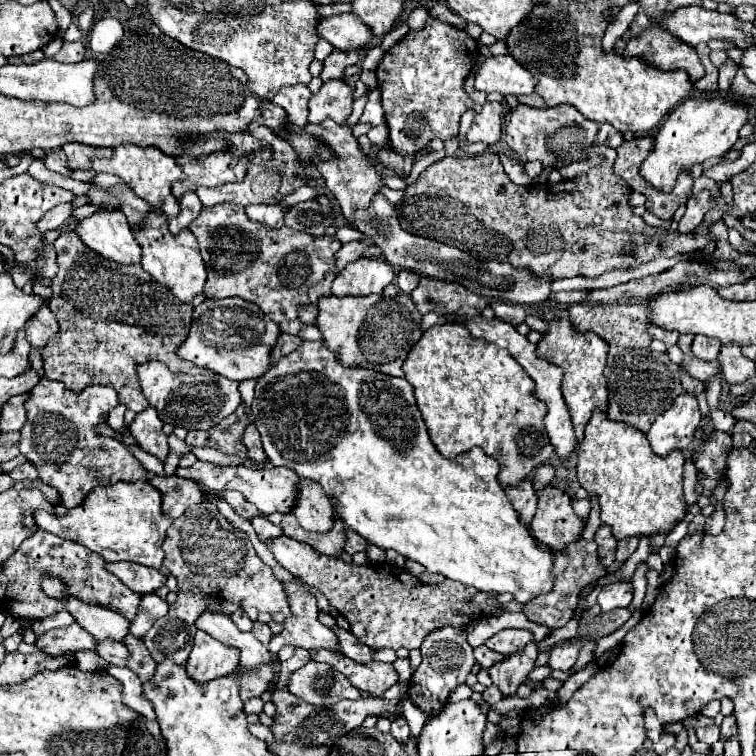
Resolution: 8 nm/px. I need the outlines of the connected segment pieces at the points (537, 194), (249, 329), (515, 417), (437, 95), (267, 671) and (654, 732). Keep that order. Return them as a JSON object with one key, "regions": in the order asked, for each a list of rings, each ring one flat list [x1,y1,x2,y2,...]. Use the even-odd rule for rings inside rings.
{"regions":[[[597,145,597,147,593,147,593,151,589,151,589,155,593,155,593,153,605,155,603,165,591,169,591,171,589,171,587,175,583,175,583,177,577,177,577,179,571,179,571,181,565,179,565,181,561,181,561,183,557,183,557,185,553,185,553,183,515,185,515,183,507,177,505,169,503,169,503,165,501,165,501,161,499,161,499,157,497,157,493,151,485,151,485,153,477,155,477,157,445,157,445,159,433,163,431,167,427,167,427,169,419,175,419,179,407,187,405,197,395,205,395,211,397,211,397,215,399,215,401,229,407,231,407,233,411,233,411,235,419,235,419,237,427,237,427,239,435,239,435,241,453,245,453,247,457,247,457,249,461,249,461,251,467,251,469,255,473,255,473,257,477,257,477,259,481,259,481,261,505,261,505,263,511,263,513,267,527,269,527,271,531,271,531,273,537,275,537,277,547,277,547,279,553,279,553,281,557,281,557,279,567,279,567,277,599,277,599,275,603,275,603,273,607,273,607,271,613,271,613,269,631,269,631,267,639,267,639,265,649,263,649,261,653,261,653,259,657,259,657,257,673,257,673,255,677,255,677,253,687,253,687,251,701,249,701,247,705,247,711,239,715,239,713,233,709,233,709,235,693,235,693,233,681,235,681,233,677,233,677,231,667,231,667,229,659,229,659,227,651,227,651,225,643,223,643,219,637,217,637,215,633,215,631,209,629,209,629,203,627,203,627,199,629,199,629,185,627,185,623,179,617,179,617,175,613,173,613,161,615,161,615,157,617,157,615,149]],[[227,297,227,299,205,299,193,311,193,323,187,341,179,347,179,357,199,367,211,369,231,381,259,379,273,363,273,347,281,329,277,323,249,301]],[[443,323,427,329,419,343,409,351,403,371,405,379,413,385,429,437,443,457,455,459,473,447,481,447,489,457,499,461,499,483,507,487,523,481,533,469,541,467,555,453,543,423,547,407,533,395,533,379,521,371,521,365,507,351,501,351,497,345,487,343,485,339,471,337,465,325]],[[429,19,423,31,409,31,395,43,377,67,377,81,385,121,389,127,389,145,401,157,425,149,431,139,447,139,459,133,459,119,475,103,463,89,467,75,479,57,479,45,465,31]],[[259,667,259,671,243,671,241,677,241,699,249,699,249,697,259,697,261,693,265,693,271,685,271,681,275,679,275,671,273,667],[249,683,253,689,249,689]],[[647,709,647,711,645,711,645,729,647,731,647,738,651,739,653,743,659,741,663,729,653,709]]]}

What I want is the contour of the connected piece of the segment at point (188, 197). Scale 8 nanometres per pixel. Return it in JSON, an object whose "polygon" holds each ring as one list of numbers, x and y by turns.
{"polygon":[[185,193,179,201,181,201,181,213,175,219,169,219,169,229,173,231,173,235,179,235,179,231,189,229,191,227,189,223,193,223,203,209,203,205,195,193]]}

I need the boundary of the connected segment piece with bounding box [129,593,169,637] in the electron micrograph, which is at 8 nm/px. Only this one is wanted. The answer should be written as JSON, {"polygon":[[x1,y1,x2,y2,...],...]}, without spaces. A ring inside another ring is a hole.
{"polygon":[[155,593,143,595,141,597,141,605,139,605,139,611,137,611,137,619,131,621,131,629,129,631,135,637,143,637,153,627,153,623,159,617,167,615,167,611,169,611,169,605,167,605,165,599,157,597]]}

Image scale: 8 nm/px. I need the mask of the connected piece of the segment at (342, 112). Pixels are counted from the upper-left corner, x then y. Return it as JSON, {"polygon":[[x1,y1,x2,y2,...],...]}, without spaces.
{"polygon":[[345,81,323,83,321,89,309,99,309,123,321,123,331,117,335,123,343,125,353,107,353,89]]}

